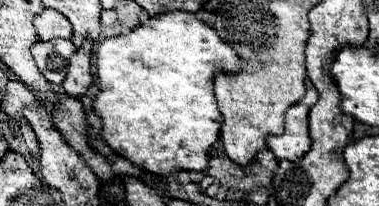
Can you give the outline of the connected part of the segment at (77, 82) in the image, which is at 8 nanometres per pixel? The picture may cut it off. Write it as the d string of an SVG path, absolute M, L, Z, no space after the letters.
M90 37L84 39L82 47L76 49L70 57L70 67L68 75L62 83L62 89L68 95L80 97L86 93L86 89L92 85L92 71L90 71L90 55L92 55L92 45L94 41Z

